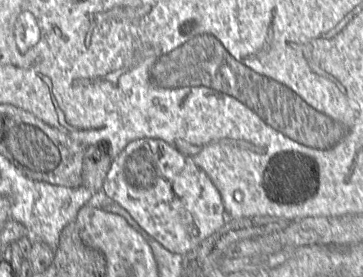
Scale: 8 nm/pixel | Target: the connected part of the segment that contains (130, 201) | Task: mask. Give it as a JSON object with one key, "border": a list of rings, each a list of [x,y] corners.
{"border":[[[161,139],[131,141],[112,159],[102,191],[123,207],[156,241],[172,253],[186,255],[224,226],[227,216],[219,191],[207,174],[193,160]]]}

